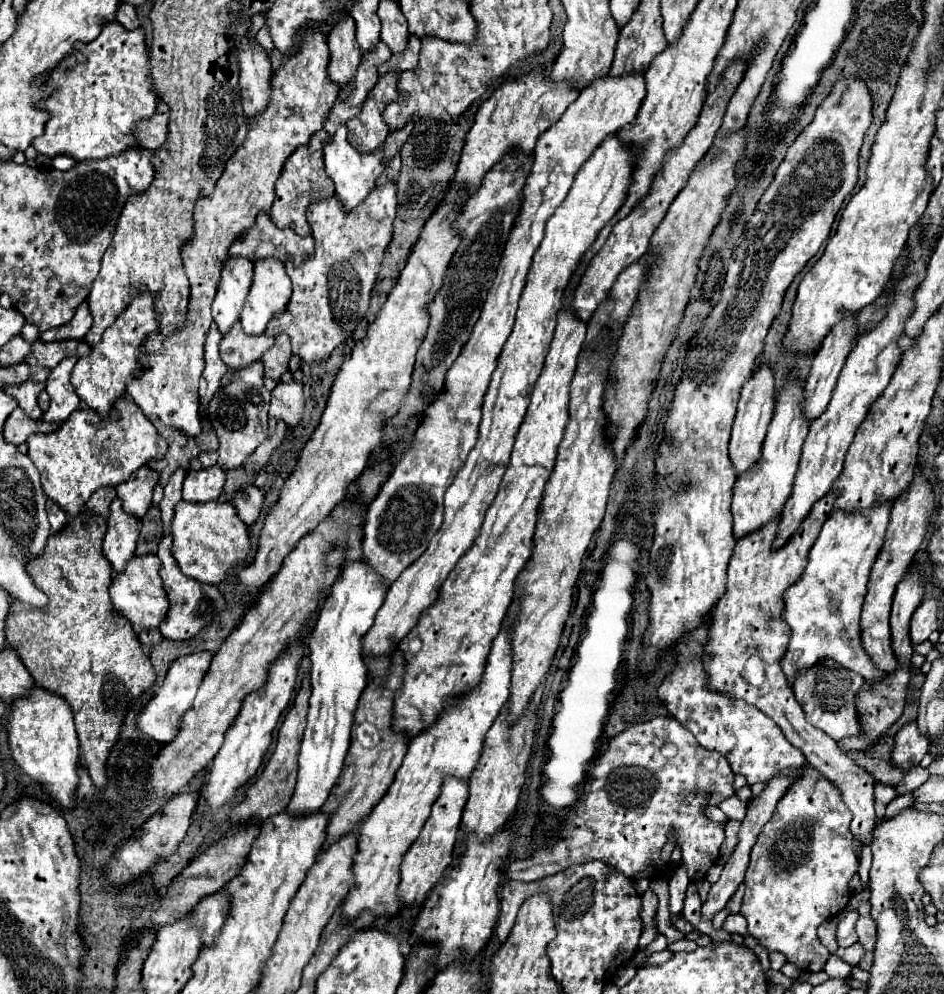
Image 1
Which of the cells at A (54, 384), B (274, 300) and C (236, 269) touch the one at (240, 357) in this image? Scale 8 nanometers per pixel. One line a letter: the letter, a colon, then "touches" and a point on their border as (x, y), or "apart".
A: apart
B: touches (249, 333)
C: touches (231, 328)

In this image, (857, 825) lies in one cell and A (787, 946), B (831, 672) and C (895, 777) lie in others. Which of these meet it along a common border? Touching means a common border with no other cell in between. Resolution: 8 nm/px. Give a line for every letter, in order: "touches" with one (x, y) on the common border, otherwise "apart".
A: touches (840, 793)
B: touches (808, 720)
C: touches (861, 767)

